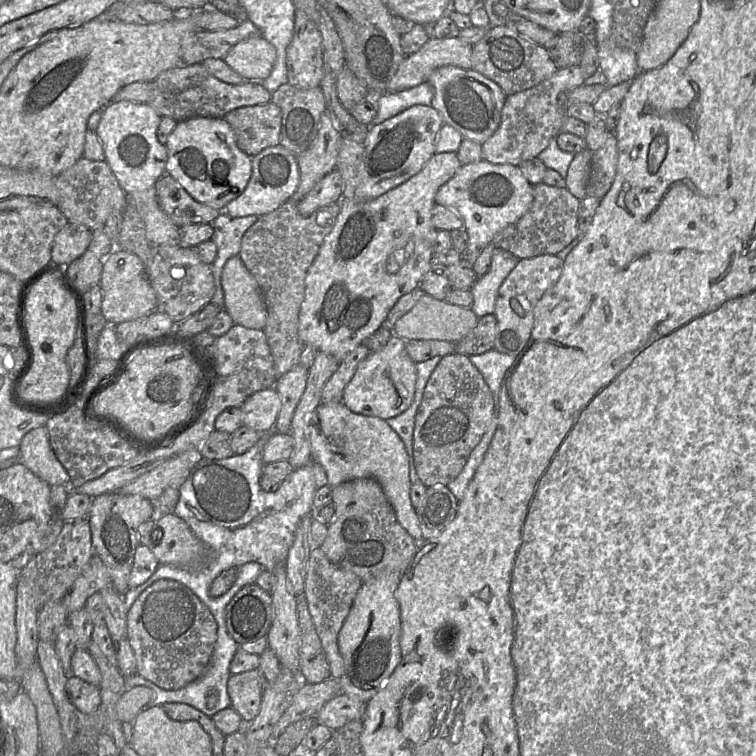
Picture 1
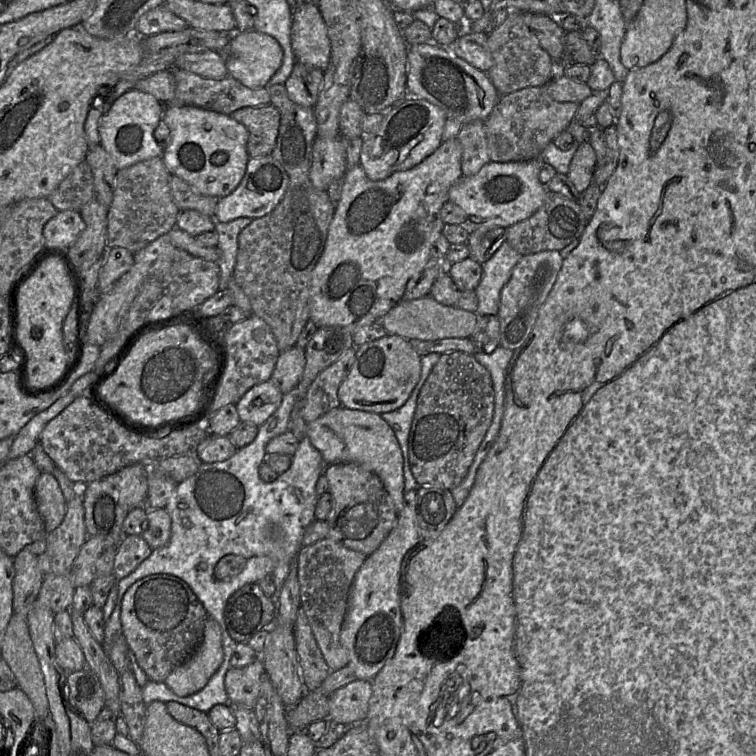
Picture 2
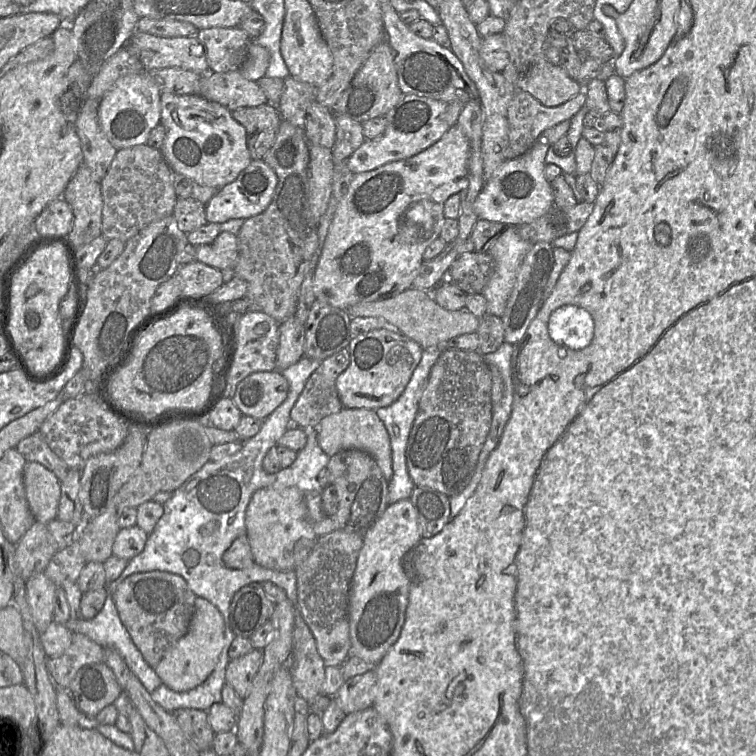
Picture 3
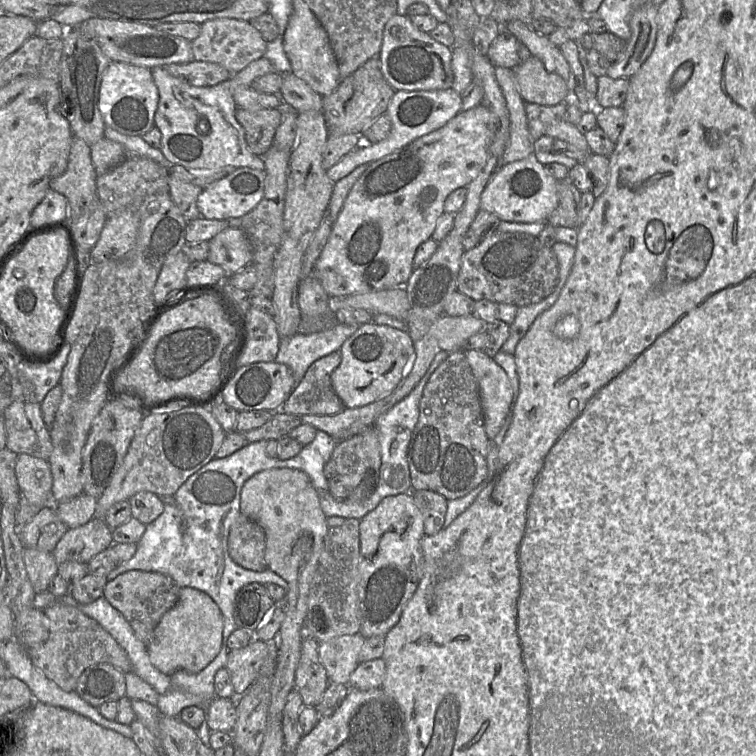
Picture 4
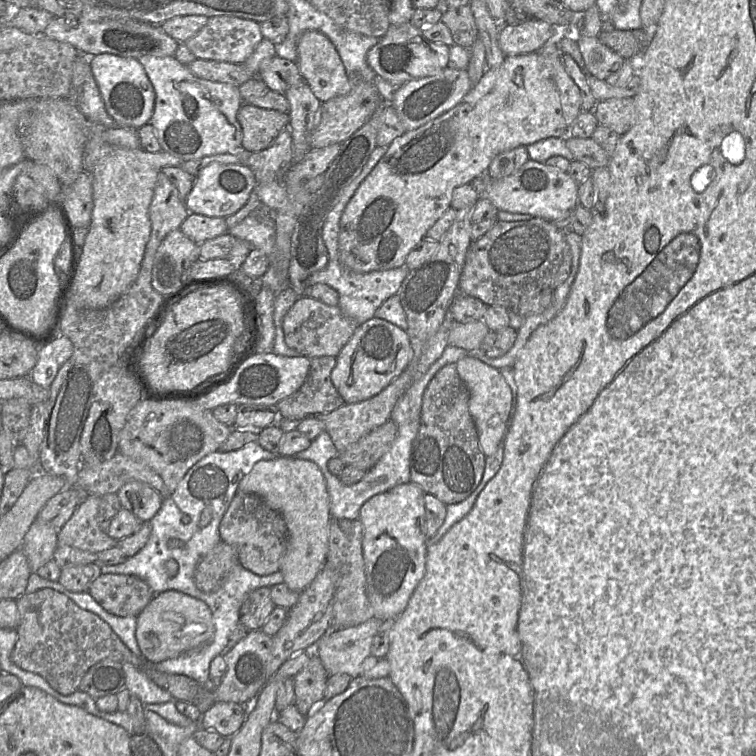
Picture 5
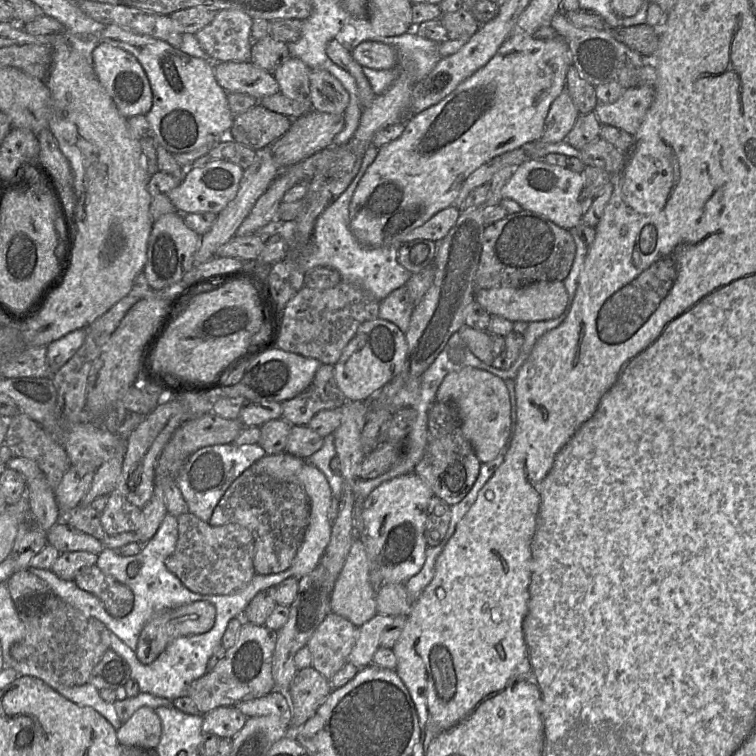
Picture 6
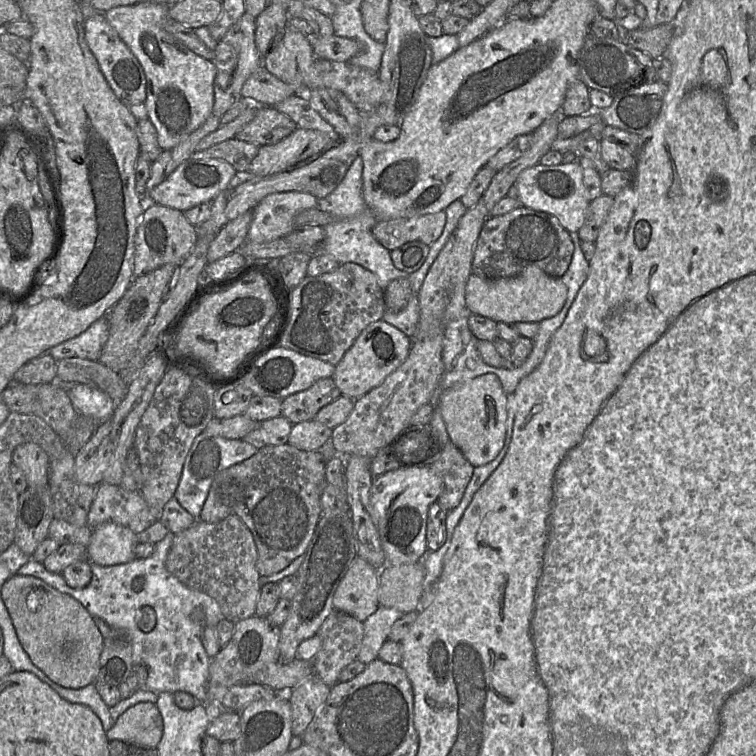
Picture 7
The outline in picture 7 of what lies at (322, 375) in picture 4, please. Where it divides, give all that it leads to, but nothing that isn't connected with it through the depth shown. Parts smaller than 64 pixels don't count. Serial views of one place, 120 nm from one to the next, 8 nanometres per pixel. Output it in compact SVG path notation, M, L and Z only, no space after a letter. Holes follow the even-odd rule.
M332 377L321 378L306 390L282 400L282 415L292 424L315 419L318 411L342 395Z

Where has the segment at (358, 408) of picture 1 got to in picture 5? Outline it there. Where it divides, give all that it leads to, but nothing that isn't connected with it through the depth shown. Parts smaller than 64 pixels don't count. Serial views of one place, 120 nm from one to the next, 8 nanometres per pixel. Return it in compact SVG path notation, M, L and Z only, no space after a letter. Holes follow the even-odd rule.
M376 316L359 325L337 356L331 380L346 404L358 403L380 393L401 375L413 357L408 333Z

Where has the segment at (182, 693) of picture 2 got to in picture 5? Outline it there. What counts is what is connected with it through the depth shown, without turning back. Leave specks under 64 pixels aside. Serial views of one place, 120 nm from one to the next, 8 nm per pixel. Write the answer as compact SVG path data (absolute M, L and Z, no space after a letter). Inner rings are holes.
M176 590L156 594L137 616L137 643L142 655L152 663L176 658L209 644L214 633L215 626L210 607L200 599Z

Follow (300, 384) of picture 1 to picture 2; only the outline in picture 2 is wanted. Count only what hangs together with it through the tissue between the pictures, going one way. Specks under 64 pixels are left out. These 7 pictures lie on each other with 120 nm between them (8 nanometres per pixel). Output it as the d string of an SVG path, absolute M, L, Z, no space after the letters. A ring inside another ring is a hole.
M295 345L281 351L270 381L284 395L297 387L303 376L305 364L305 349Z

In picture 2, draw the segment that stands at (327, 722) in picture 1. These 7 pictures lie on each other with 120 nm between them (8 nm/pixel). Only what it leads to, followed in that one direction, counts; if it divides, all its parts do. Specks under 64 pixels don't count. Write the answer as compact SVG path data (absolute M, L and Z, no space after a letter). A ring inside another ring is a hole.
M354 680L329 697L329 717L325 720L345 725L364 723L372 695L372 681Z

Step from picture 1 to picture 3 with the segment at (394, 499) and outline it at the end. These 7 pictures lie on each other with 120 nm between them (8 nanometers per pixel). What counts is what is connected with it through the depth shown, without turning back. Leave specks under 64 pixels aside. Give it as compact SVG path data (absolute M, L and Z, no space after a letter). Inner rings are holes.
M342 408L341 411L325 417L317 427L320 448L329 456L347 449L360 449L370 454L378 464L388 482L393 475L390 438L384 423L375 410Z

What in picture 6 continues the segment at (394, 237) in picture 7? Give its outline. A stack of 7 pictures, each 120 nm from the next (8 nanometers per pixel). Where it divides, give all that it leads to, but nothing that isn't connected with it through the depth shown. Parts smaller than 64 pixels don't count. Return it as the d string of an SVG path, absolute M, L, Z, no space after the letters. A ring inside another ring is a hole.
M455 206L445 208L436 213L423 225L409 232L404 237L404 242L410 242L416 239L440 242L454 226L460 214L460 210Z

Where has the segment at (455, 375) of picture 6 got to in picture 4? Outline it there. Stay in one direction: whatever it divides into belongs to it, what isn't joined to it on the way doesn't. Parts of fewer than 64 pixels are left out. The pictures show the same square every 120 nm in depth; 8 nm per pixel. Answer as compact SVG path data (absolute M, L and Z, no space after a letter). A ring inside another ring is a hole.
M483 350L465 351L479 390L486 435L493 439L503 426L511 406L513 389L506 372Z

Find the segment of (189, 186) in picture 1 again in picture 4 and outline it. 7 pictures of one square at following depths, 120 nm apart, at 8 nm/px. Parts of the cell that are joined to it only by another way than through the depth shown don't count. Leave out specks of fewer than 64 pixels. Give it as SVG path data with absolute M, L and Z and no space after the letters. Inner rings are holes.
M263 56L215 86L199 87L173 76L163 66L152 68L152 76L159 91L155 126L162 133L160 150L170 165L182 165L191 171L220 171L228 166L264 170L263 158L248 149L245 130L236 120L237 106L233 93L238 86L251 86L256 78L274 70L271 62Z

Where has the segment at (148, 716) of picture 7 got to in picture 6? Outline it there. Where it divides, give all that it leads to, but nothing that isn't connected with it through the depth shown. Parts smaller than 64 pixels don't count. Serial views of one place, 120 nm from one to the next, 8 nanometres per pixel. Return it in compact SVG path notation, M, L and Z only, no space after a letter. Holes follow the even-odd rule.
M141 707L117 730L120 745L155 749L161 739L162 722L155 709Z

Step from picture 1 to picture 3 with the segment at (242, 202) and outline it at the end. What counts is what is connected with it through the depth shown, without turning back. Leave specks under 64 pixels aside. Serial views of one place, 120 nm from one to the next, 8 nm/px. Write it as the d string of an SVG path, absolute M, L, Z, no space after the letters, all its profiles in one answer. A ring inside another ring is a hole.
M263 159L252 160L233 182L220 188L205 205L207 221L221 224L230 219L247 219L262 213L272 200L277 182L275 171Z

